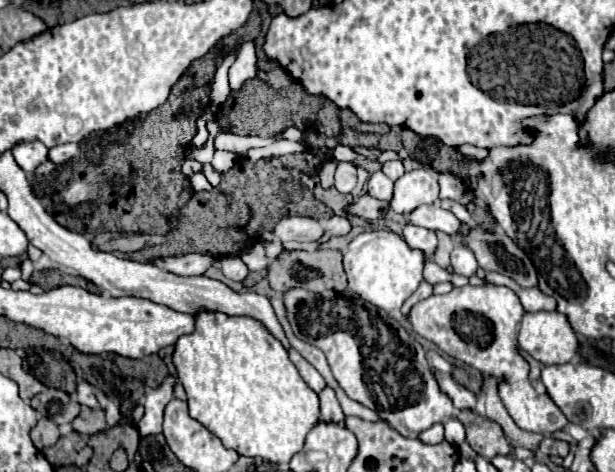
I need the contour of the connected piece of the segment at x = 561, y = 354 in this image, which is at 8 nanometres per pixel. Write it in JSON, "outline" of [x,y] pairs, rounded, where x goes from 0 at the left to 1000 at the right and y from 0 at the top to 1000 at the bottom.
{"outline":[[[855,661],[842,695],[842,733],[881,771],[920,771],[940,746],[940,716],[911,661]]]}

